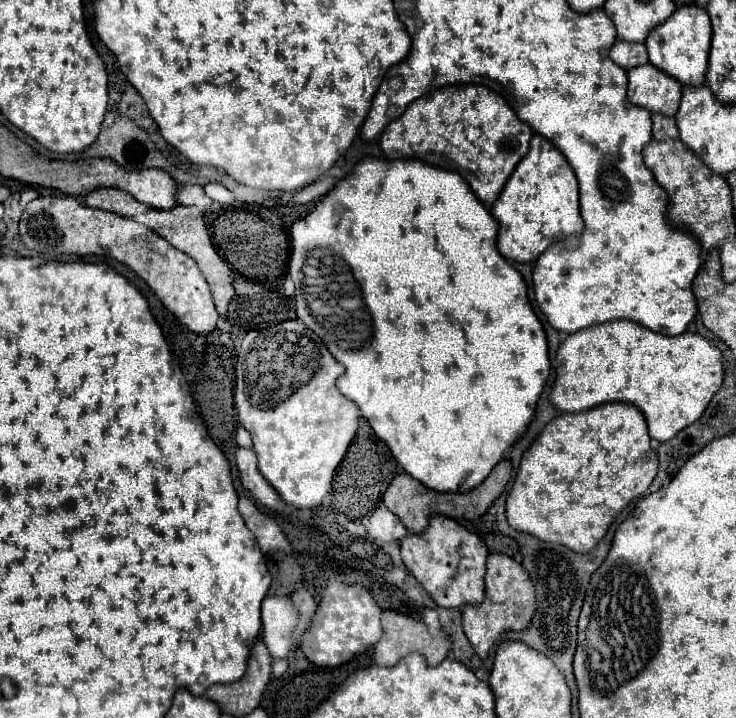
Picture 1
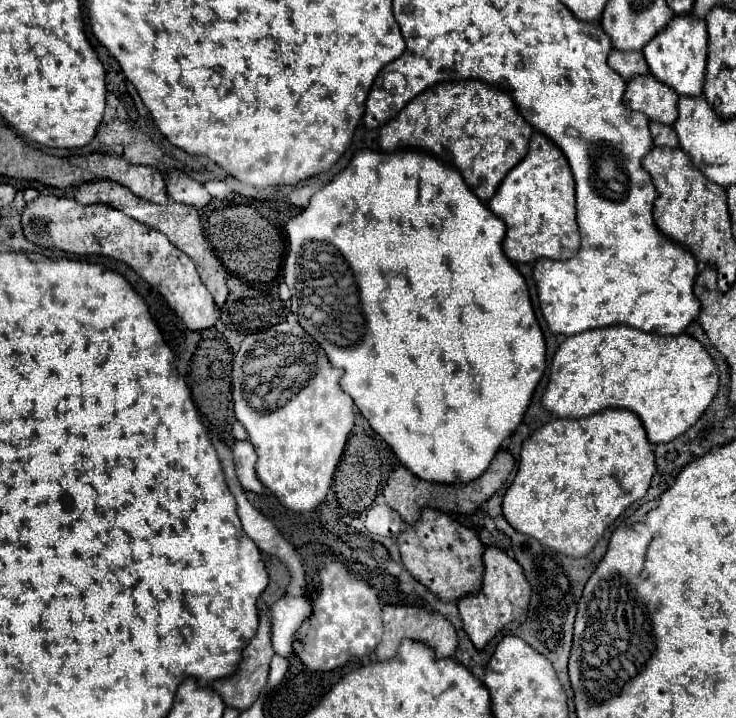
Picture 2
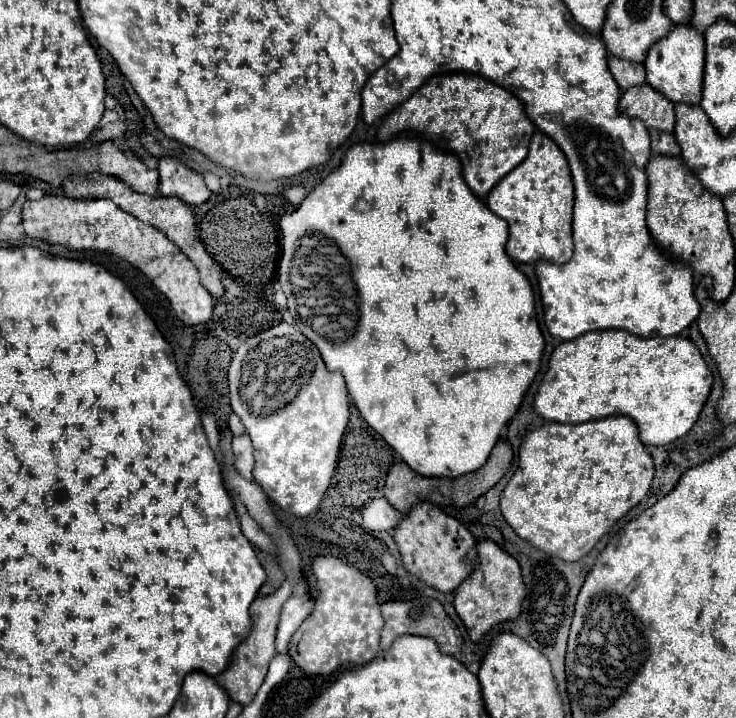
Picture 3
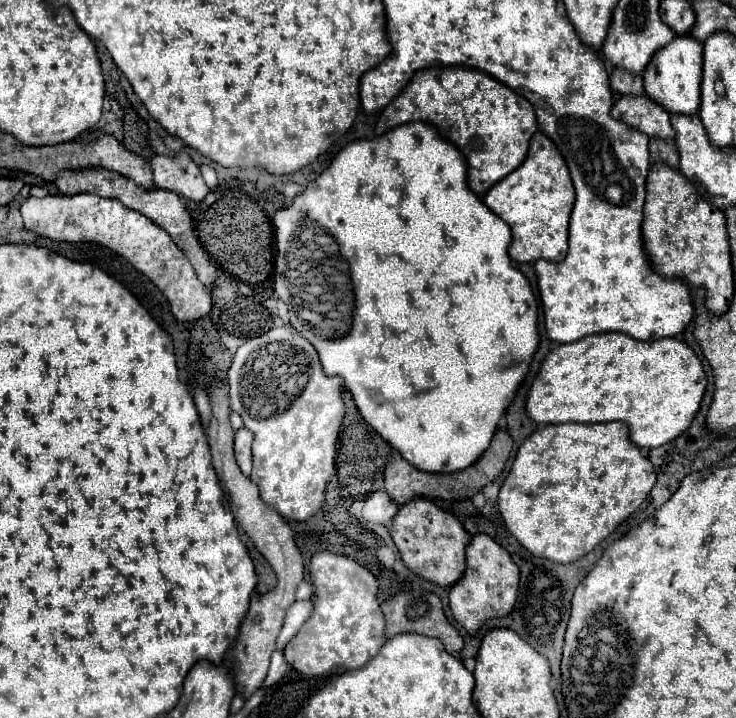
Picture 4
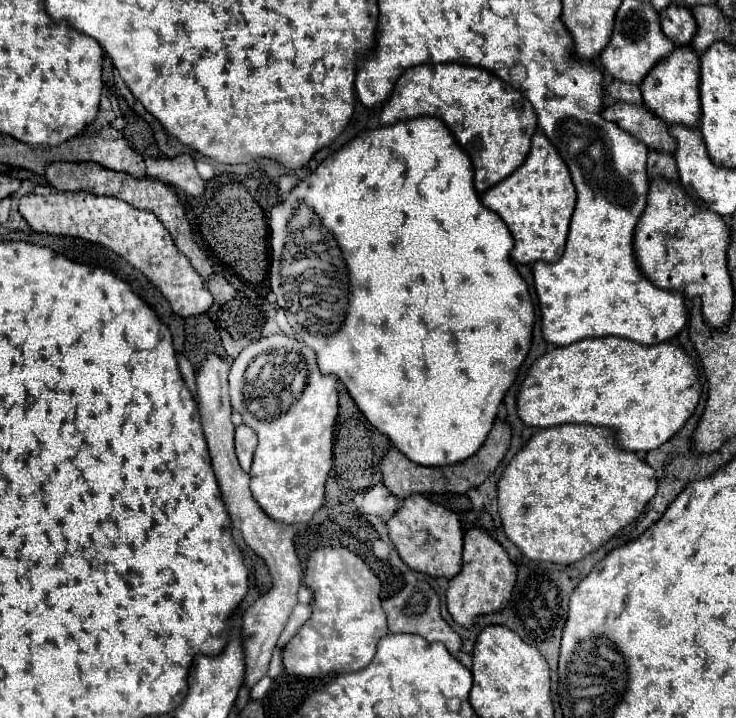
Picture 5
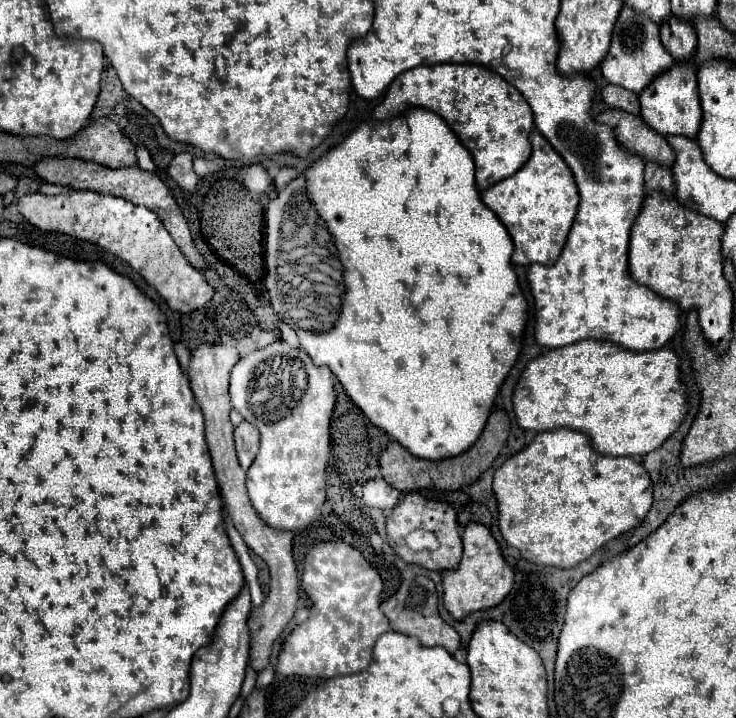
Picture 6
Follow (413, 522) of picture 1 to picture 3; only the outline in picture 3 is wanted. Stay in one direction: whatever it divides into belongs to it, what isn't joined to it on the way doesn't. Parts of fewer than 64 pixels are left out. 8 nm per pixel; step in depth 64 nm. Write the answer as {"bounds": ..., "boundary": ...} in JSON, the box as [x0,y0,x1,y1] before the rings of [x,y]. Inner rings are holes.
{"bounds":[384,440,512,514],"boundary":[[[500,440],[496,444],[496,448],[492,450],[488,462],[468,474],[468,476],[460,476],[460,478],[454,478],[454,480],[448,480],[448,478],[424,478],[420,474],[416,474],[408,464],[404,462],[398,462],[390,468],[388,476],[386,476],[386,486],[384,486],[384,498],[402,514],[408,514],[408,510],[418,504],[418,502],[430,502],[434,506],[454,506],[454,508],[466,508],[470,504],[474,504],[480,496],[484,496],[490,488],[494,488],[502,476],[510,470],[512,466],[512,448],[508,446],[508,442]]]}

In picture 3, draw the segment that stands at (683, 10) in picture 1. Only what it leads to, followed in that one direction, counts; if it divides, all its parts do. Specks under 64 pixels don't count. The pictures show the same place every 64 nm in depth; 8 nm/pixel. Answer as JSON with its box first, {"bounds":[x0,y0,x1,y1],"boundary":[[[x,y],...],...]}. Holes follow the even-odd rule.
{"bounds":[644,24,704,104],"boundary":[[[674,24],[672,32],[648,50],[644,60],[646,82],[662,92],[672,102],[698,104],[702,98],[702,74],[704,74],[704,34],[696,32],[690,24]]]}

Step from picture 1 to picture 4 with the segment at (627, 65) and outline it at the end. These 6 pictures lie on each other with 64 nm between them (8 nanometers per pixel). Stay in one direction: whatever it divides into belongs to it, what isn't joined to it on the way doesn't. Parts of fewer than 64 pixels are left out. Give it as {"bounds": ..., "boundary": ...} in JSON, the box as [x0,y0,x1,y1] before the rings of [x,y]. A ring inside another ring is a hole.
{"bounds":[610,68,644,94],"boundary":[[[612,68],[610,84],[612,84],[612,90],[620,94],[642,94],[644,92],[642,78],[628,72],[626,68]]]}

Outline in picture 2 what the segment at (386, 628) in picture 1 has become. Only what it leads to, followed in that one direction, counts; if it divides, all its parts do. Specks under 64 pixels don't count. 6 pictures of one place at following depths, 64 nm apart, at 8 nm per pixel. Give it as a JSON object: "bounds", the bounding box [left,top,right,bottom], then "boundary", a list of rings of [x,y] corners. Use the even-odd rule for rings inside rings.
{"bounds":[376,606,458,660],"boundary":[[[384,606],[382,608],[382,620],[384,620],[384,636],[382,642],[376,648],[376,658],[378,660],[392,660],[394,654],[398,652],[402,640],[418,640],[426,646],[430,646],[436,654],[436,658],[448,658],[454,654],[456,646],[458,646],[458,638],[456,638],[456,630],[454,626],[440,616],[438,612],[426,612],[420,606]]]}

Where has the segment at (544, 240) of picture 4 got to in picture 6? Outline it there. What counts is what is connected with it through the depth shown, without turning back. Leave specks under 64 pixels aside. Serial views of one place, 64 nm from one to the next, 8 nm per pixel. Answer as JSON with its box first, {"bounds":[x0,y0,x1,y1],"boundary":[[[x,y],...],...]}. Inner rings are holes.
{"bounds":[482,132,578,266],"boundary":[[[540,132],[530,134],[532,154],[528,162],[510,178],[490,186],[482,192],[482,202],[502,220],[514,240],[514,264],[544,264],[552,266],[570,232],[578,210],[578,188],[574,176],[562,156],[548,144]]]}

